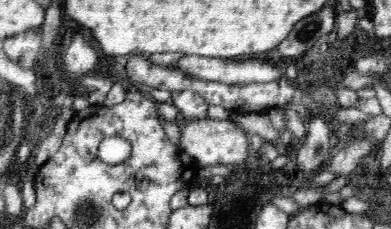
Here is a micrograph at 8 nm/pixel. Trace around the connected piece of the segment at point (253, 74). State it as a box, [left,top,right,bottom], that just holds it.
[173,55,284,84]

